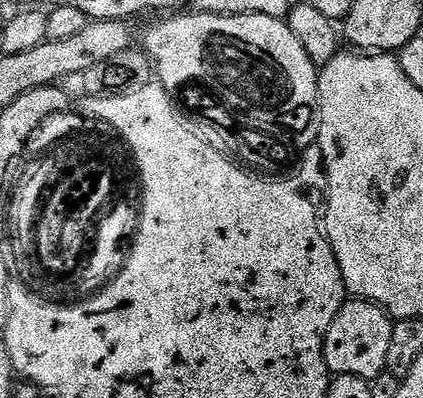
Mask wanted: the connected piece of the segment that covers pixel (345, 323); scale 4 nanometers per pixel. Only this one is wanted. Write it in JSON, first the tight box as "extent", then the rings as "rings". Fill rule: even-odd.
{"extent":[325,297,394,380],"rings":[[[356,297],[350,298],[339,309],[325,338],[325,363],[334,376],[350,375],[372,380],[386,374],[387,348],[391,346],[394,320],[382,307]]]}

